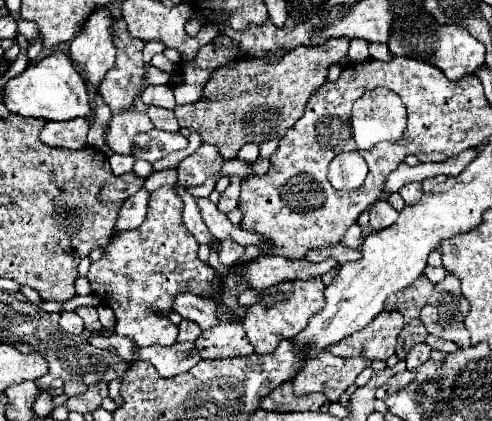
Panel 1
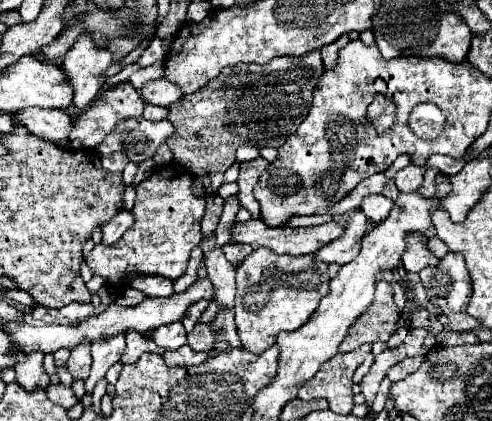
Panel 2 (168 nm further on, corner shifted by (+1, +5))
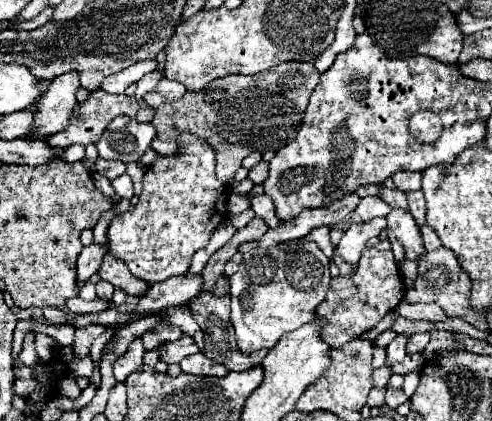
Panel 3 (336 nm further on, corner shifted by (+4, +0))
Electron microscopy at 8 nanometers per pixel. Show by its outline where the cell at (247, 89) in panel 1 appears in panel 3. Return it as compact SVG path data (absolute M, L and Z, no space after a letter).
M287 61L271 71L261 71L249 77L219 77L203 91L185 93L181 99L163 103L155 109L151 123L157 129L157 137L151 147L161 155L173 157L177 153L177 137L181 133L193 133L213 147L217 179L223 185L229 185L249 153L277 151L295 139L303 123L307 101L320 77L313 61Z

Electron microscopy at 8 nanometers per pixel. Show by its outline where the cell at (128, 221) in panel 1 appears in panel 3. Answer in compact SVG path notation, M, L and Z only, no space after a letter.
M91 243L87 247L83 247L83 251L79 253L77 259L77 281L83 285L93 273L97 273L103 257L107 253L107 245L99 245L99 243Z

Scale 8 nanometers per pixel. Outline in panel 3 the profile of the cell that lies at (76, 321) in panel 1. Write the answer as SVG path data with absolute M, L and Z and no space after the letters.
M75 297L75 299L69 299L67 301L67 311L71 315L87 315L87 313L99 313L103 309L109 307L109 301L103 301L103 299L93 299L93 301L83 301L81 297Z

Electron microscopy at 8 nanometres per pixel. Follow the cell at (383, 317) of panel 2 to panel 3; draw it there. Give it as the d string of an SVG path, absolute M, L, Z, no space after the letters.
M381 241L371 249L363 249L357 273L351 277L335 277L329 285L323 305L317 307L319 315L329 315L329 323L327 327L323 327L323 339L327 339L333 349L341 349L351 339L357 339L363 333L371 331L387 315L387 311L395 309L401 303L403 295L405 285L393 259L391 243Z

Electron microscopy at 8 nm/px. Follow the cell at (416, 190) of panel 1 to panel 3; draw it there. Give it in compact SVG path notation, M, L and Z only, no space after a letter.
M399 171L393 175L393 183L401 191L413 191L421 189L421 173L411 173L411 171Z

